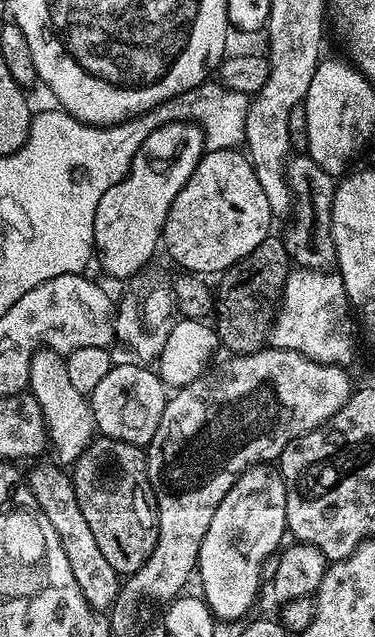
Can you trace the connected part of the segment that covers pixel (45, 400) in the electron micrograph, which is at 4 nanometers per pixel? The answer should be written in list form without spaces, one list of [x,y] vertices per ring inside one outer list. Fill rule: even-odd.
[[[38,349],[29,363],[29,392],[31,396],[37,399],[41,407],[43,416],[43,427],[47,431],[47,440],[49,442],[50,452],[55,452],[54,460],[60,466],[74,466],[77,458],[85,451],[85,447],[96,436],[95,416],[91,414],[91,402],[77,387],[73,387],[73,382],[69,380],[69,371],[67,370],[67,358],[64,354],[54,353],[52,349]]]

